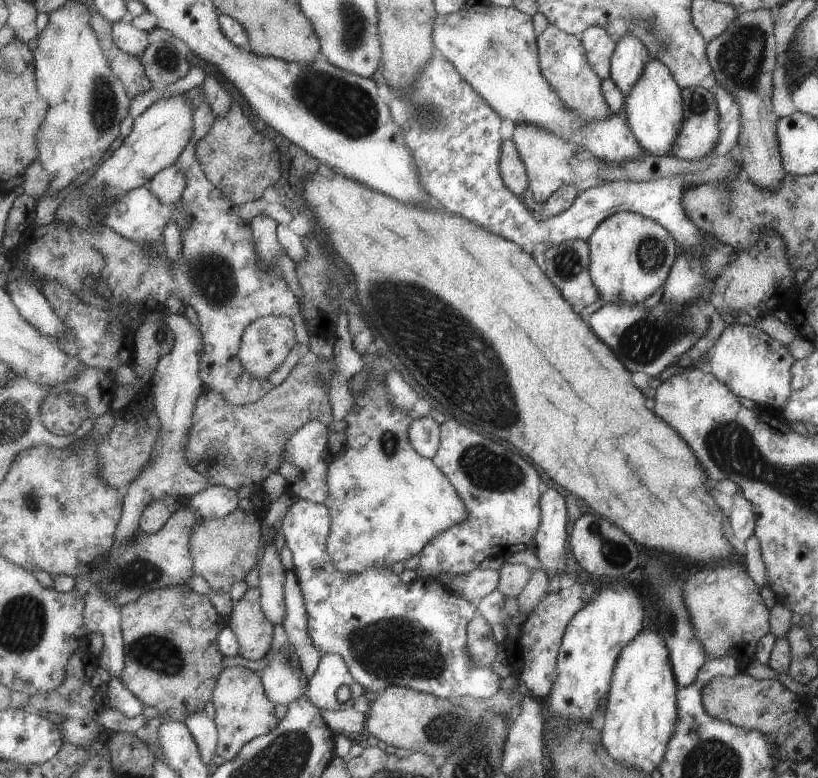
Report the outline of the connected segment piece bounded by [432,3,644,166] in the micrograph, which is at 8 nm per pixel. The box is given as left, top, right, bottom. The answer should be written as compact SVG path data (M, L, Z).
M475 3L470 8L463 7L455 13L436 16L433 20L432 42L435 54L447 60L457 70L457 73L468 82L477 94L488 102L489 108L497 113L501 119L517 124L535 124L547 132L553 132L559 138L565 138L569 144L579 146L585 154L601 160L605 164L623 164L631 160L639 160L644 153L637 143L631 130L621 114L612 114L597 120L585 120L575 110L567 108L561 102L559 94L553 86L545 80L539 68L539 53L536 49L536 35L531 24L531 17L519 12L513 7L497 7L493 4Z

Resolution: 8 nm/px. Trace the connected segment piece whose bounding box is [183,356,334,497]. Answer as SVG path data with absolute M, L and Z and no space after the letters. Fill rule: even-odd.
M317 360L307 365L296 364L288 376L285 376L284 383L273 386L265 392L261 399L245 405L233 405L221 398L215 390L203 388L197 396L194 411L191 414L191 426L187 430L187 444L183 448L183 456L187 464L194 472L201 474L208 485L222 485L236 492L239 486L245 486L251 490L250 497L263 496L267 493L263 490L263 482L269 474L277 472L277 466L283 460L283 448L288 443L293 432L297 432L303 424L309 422L321 422L328 427L333 422L331 404L328 399L329 379L333 374L333 361Z

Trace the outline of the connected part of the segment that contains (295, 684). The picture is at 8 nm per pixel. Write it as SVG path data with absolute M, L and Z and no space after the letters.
M285 644L272 655L267 648L265 666L259 672L265 696L272 704L287 706L293 700L305 695L307 678L299 668L299 662L293 662L292 647Z

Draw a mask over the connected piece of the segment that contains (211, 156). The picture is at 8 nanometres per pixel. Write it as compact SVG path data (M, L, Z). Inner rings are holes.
M231 102L223 116L215 117L207 135L194 144L194 156L205 177L235 206L257 202L265 188L273 185L279 176L279 154L273 154L273 142L249 124L237 102Z

